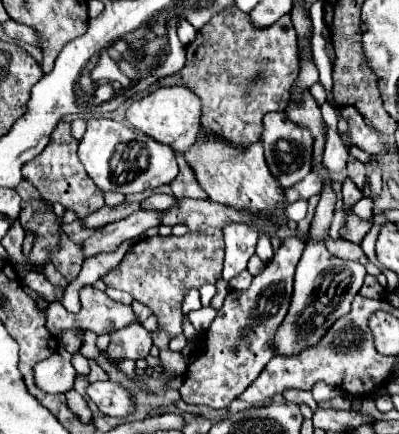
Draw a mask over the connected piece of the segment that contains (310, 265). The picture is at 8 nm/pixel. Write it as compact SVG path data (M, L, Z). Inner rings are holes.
M328 178L320 194L320 204L316 208L316 214L312 218L312 228L310 228L312 240L306 244L306 250L296 268L290 310L282 320L282 326L278 326L278 334L274 334L276 356L288 358L300 354L302 350L308 350L310 346L316 346L322 340L322 334L326 334L326 330L330 330L330 326L336 322L336 318L342 318L350 312L350 304L362 288L366 276L364 266L358 262L346 262L334 258L324 246L324 238L328 236L328 226L334 214L334 200L336 196L332 192L332 182Z

